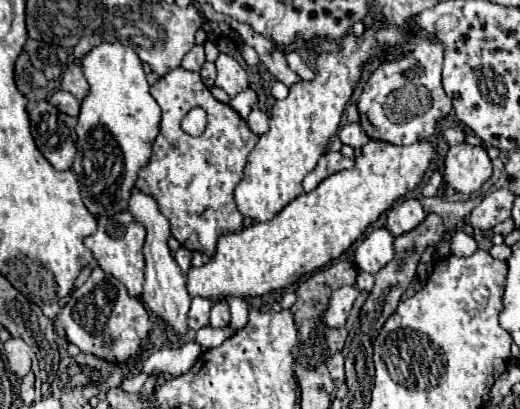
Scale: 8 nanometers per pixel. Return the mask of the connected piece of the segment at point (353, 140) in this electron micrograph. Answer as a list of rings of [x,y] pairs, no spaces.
[[[345,124],[339,130],[339,140],[343,144],[349,144],[351,148],[363,148],[369,142],[369,136],[365,134],[365,130],[359,124]]]

